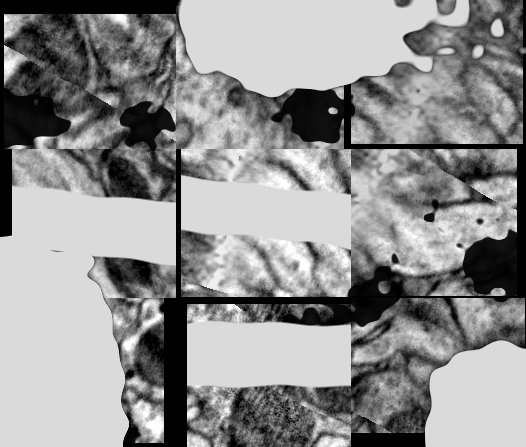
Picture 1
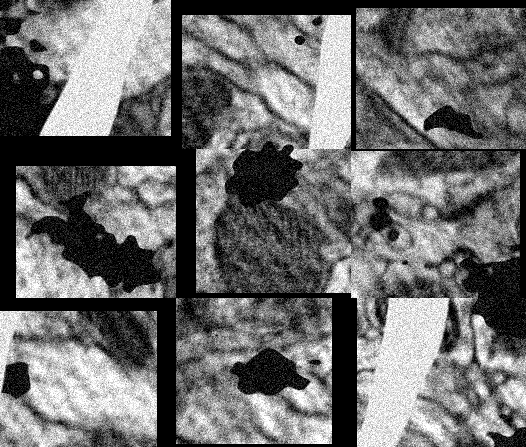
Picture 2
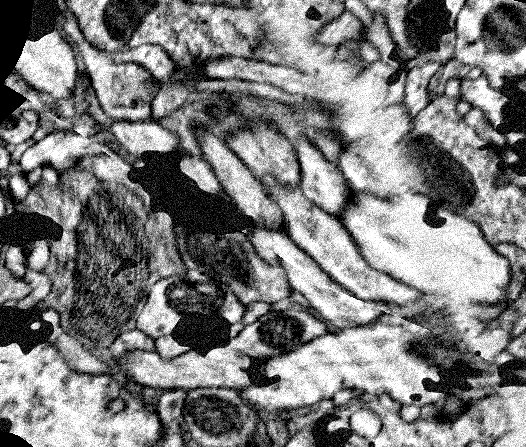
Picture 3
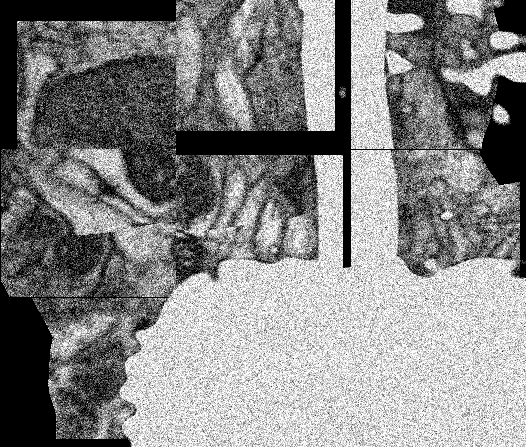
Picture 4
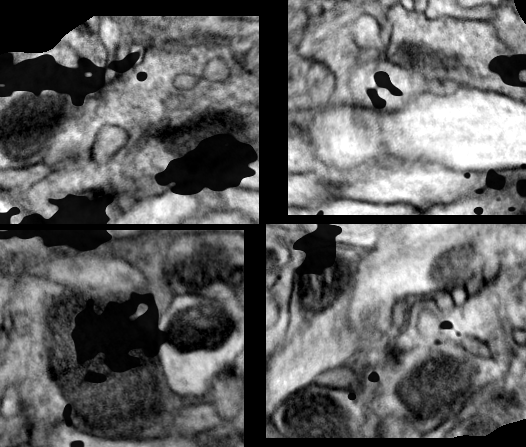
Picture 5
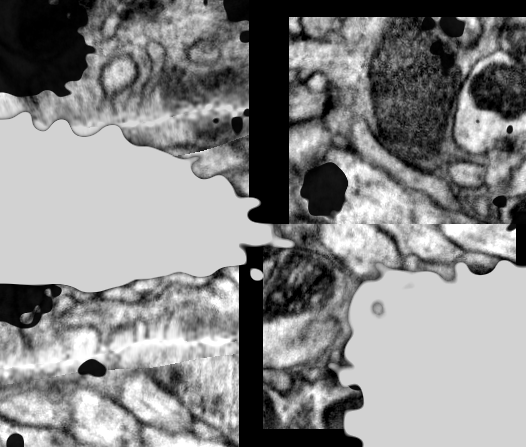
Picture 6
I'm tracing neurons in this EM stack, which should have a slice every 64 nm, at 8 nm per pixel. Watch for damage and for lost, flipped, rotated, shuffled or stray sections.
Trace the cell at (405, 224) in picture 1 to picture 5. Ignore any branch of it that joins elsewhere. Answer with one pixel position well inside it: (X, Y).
(437, 245)

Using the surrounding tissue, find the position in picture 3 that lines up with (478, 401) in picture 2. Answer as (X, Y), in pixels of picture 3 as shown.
(443, 94)

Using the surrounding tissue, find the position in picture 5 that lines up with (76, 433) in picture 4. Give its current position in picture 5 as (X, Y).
(492, 386)

